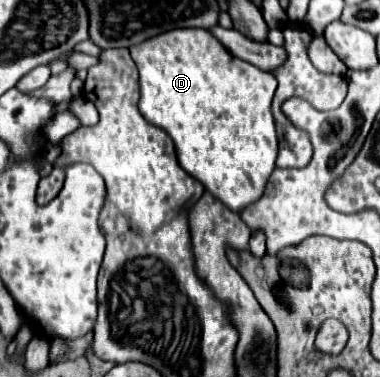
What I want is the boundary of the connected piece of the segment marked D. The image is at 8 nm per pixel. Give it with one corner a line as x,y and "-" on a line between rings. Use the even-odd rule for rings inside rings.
173,29
173,31
167,31
165,35
157,35
155,39
147,39
145,43
133,45
129,51
131,51
133,61
137,63
137,69
139,69
139,85
141,85
139,111
141,111
141,115
143,115
151,125
167,131
167,135
173,139
179,165
181,165
191,177
195,177
197,181
201,181
201,183
205,185
205,189
207,189
215,199
219,199
221,203
225,203
225,207
229,207
229,209
235,211
235,213
241,213
247,205
251,205
251,203
255,203
257,199
261,199
261,195
265,193
265,187
267,187
267,183
269,183
269,175
271,175
273,169
275,169
277,151
279,151
277,125
275,125
275,119
273,119
273,113
271,113
271,103
273,103
273,95
275,95
275,89
277,89
275,77
269,75
267,71
263,71
263,69
247,63
247,61
241,61
241,59
233,57
233,55
231,55
209,31
205,31
205,29

